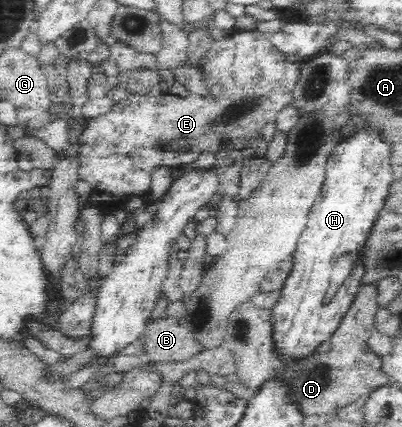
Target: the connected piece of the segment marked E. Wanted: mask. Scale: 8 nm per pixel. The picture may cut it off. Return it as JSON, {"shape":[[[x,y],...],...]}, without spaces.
{"shape":[[[257,30],[233,31],[228,34],[227,37],[213,41],[210,50],[198,61],[196,67],[203,76],[203,84],[206,88],[205,94],[196,92],[186,97],[171,95],[169,93],[158,94],[156,91],[151,94],[134,94],[130,96],[130,98],[126,98],[126,100],[114,102],[113,107],[108,112],[87,119],[84,130],[82,134],[80,134],[80,138],[78,138],[78,142],[76,142],[76,145],[78,145],[78,180],[87,182],[92,187],[92,191],[96,190],[107,196],[113,194],[114,196],[118,196],[122,201],[128,202],[131,199],[142,198],[147,195],[151,188],[153,173],[158,168],[168,168],[172,170],[187,167],[188,165],[192,165],[205,153],[210,153],[215,156],[222,150],[224,144],[230,144],[234,150],[240,151],[242,148],[249,148],[253,139],[258,136],[260,129],[266,124],[275,123],[278,113],[284,107],[291,104],[293,88],[300,74],[300,61],[292,61],[284,58],[284,54],[275,49],[270,38]]]}

